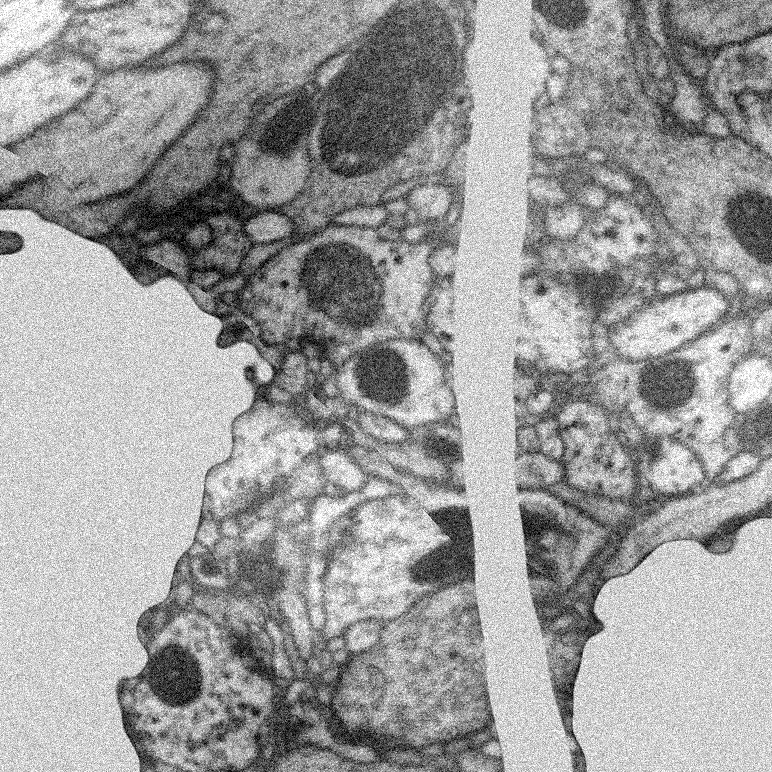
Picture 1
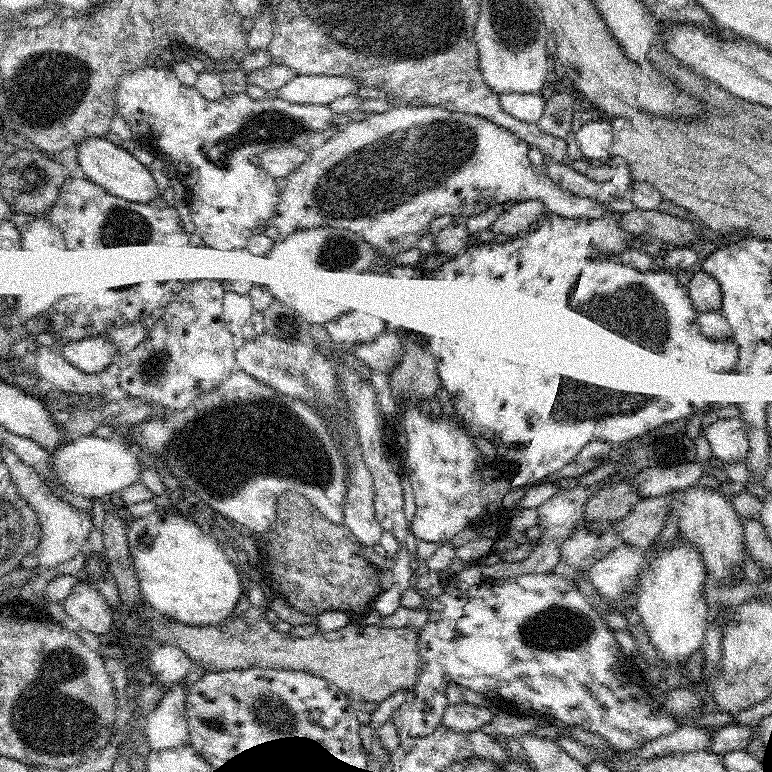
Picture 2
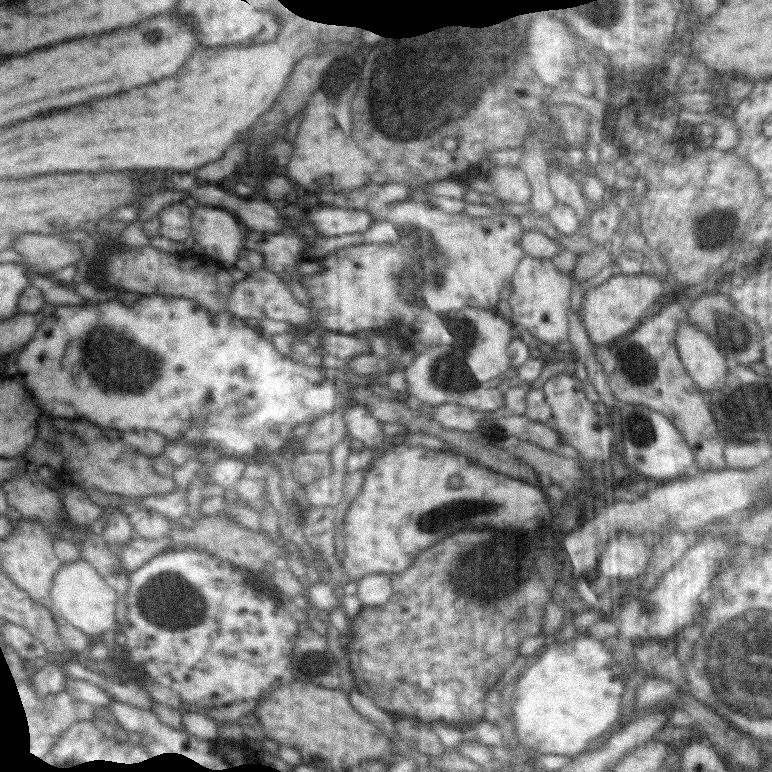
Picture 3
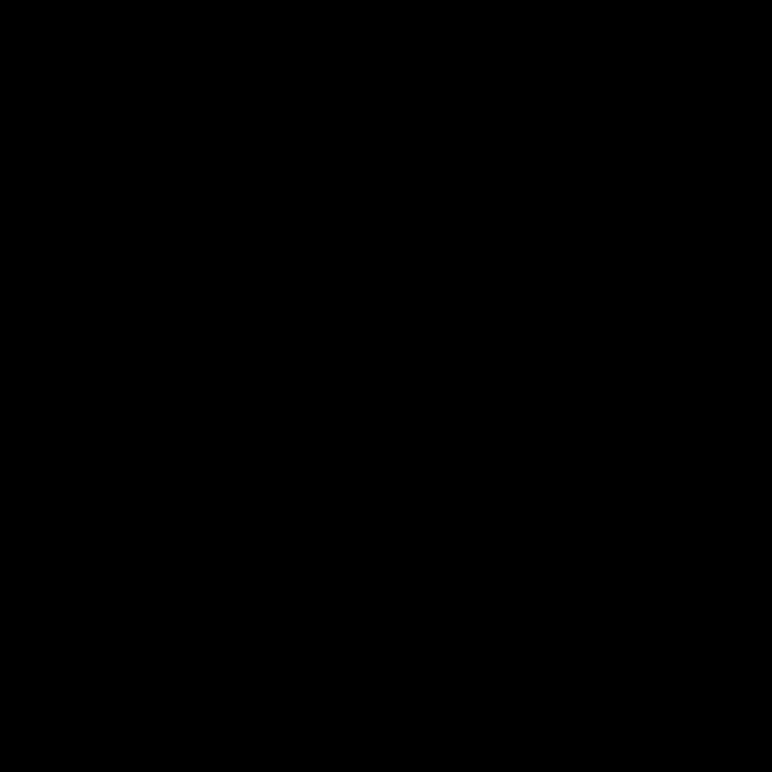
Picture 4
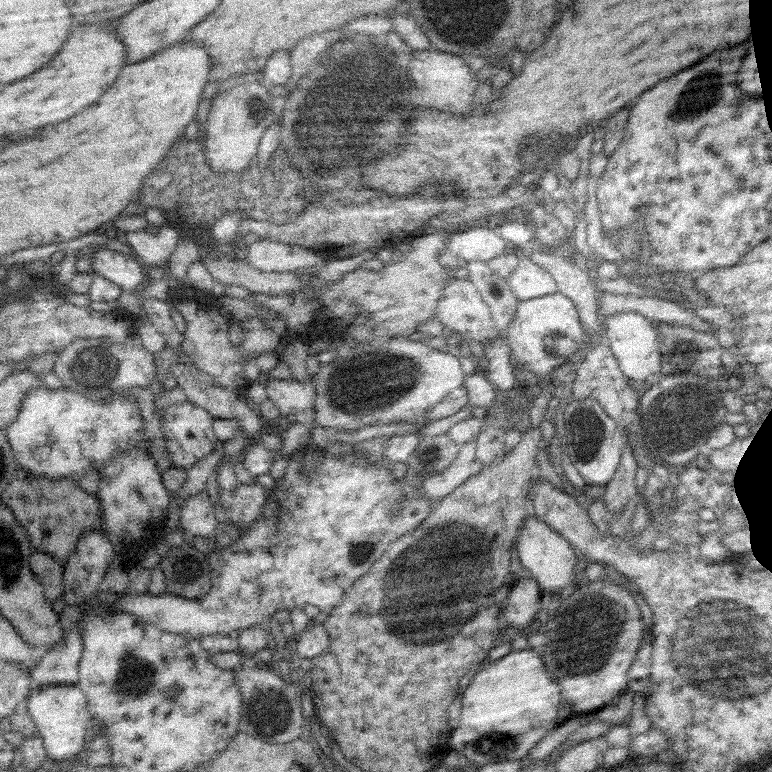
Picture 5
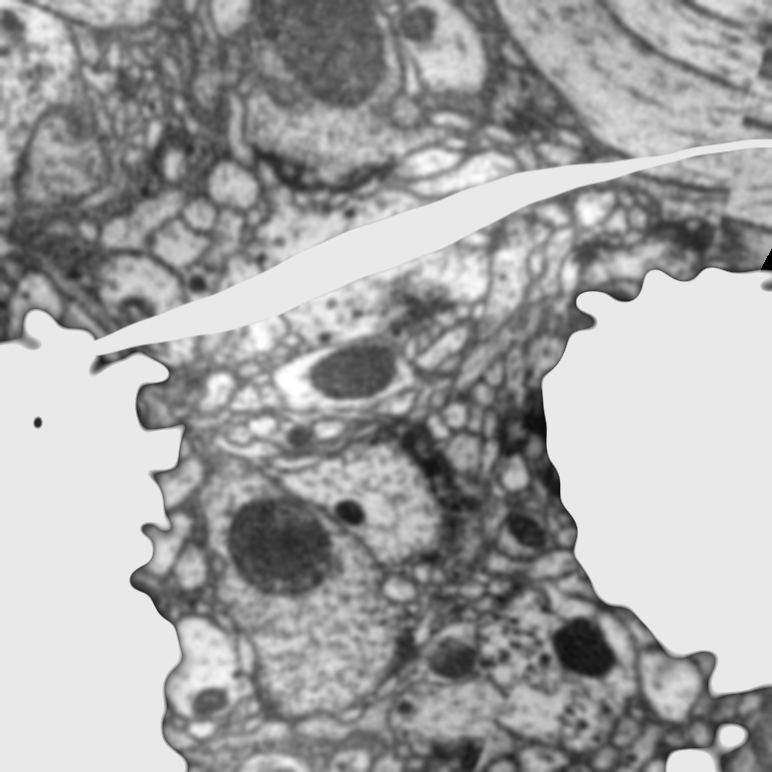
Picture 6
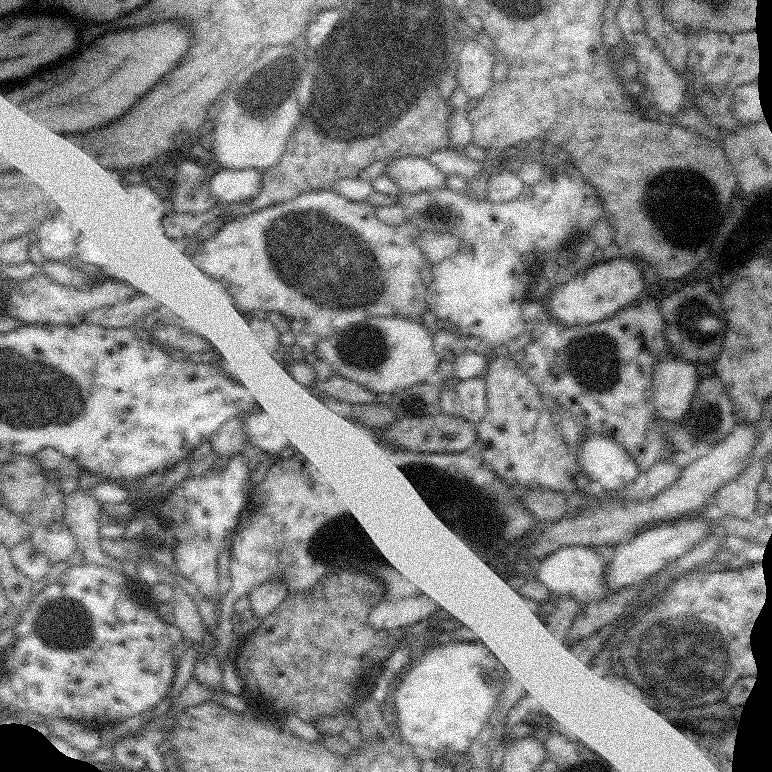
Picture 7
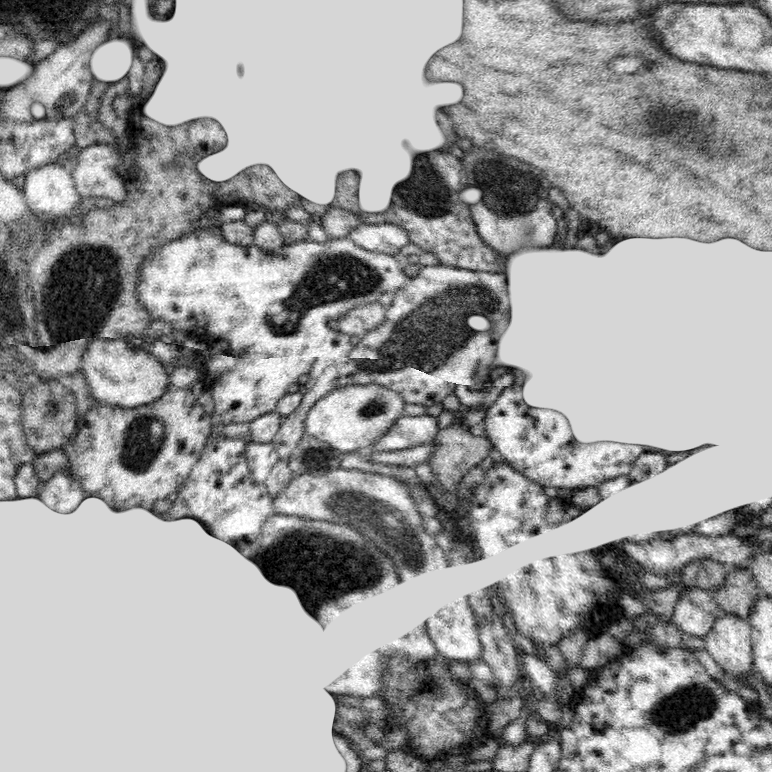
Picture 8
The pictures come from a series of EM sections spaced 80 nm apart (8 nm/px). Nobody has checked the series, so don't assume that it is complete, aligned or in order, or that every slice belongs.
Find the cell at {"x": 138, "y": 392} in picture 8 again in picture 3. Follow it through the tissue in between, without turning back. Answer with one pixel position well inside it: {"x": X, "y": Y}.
{"x": 618, "y": 306}

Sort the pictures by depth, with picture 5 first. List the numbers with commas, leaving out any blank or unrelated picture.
5, 6, 3, 1, 7, 2, 8

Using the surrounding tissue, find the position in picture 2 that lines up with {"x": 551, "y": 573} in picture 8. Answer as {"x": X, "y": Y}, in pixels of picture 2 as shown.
{"x": 459, "y": 499}

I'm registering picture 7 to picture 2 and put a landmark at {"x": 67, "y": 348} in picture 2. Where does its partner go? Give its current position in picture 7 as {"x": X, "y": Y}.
{"x": 640, "y": 466}

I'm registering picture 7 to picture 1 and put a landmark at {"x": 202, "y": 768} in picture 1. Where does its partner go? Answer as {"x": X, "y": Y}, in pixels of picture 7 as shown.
{"x": 83, "y": 712}

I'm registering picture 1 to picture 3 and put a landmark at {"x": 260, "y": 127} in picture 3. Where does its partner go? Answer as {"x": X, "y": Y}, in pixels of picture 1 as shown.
{"x": 193, "y": 140}

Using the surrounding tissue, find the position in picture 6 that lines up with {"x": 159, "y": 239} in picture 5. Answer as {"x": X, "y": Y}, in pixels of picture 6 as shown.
{"x": 552, "y": 152}

